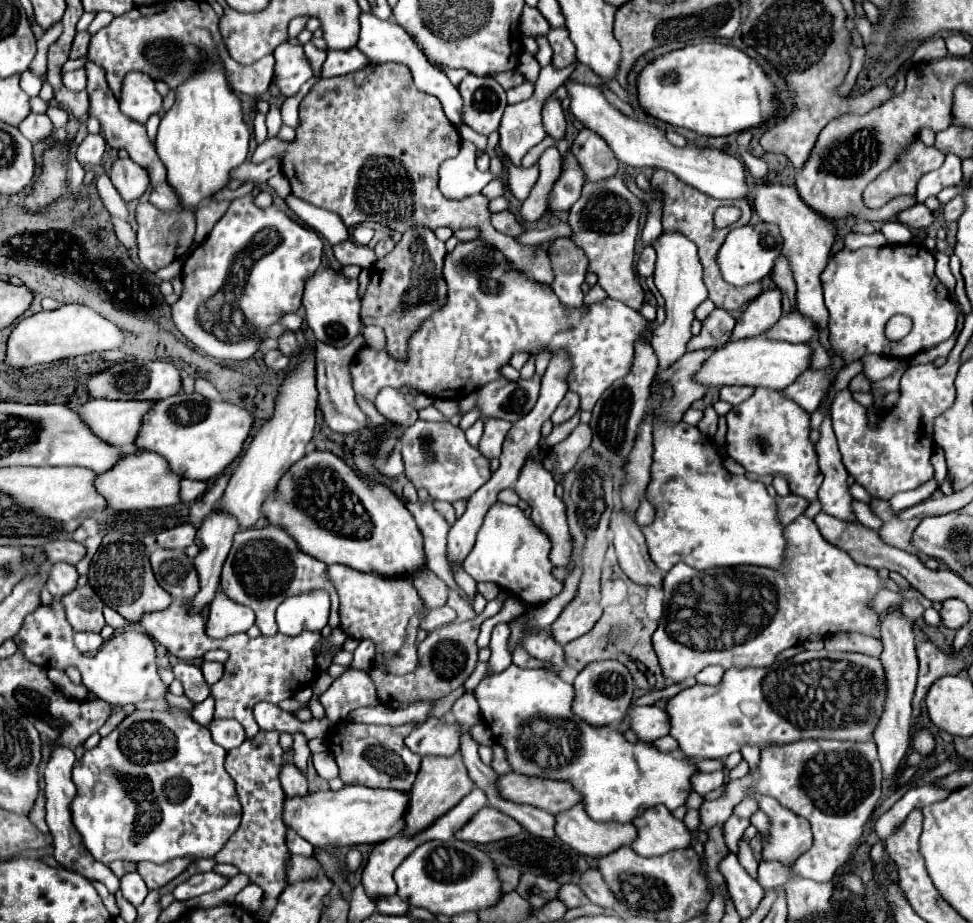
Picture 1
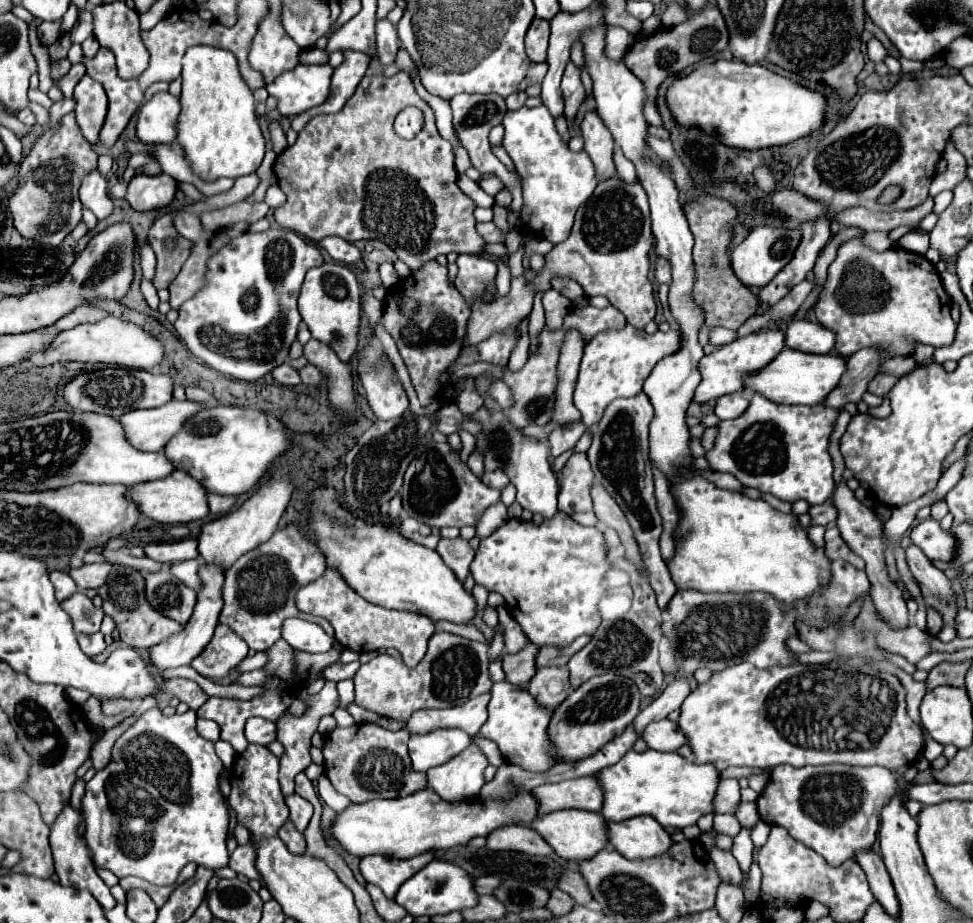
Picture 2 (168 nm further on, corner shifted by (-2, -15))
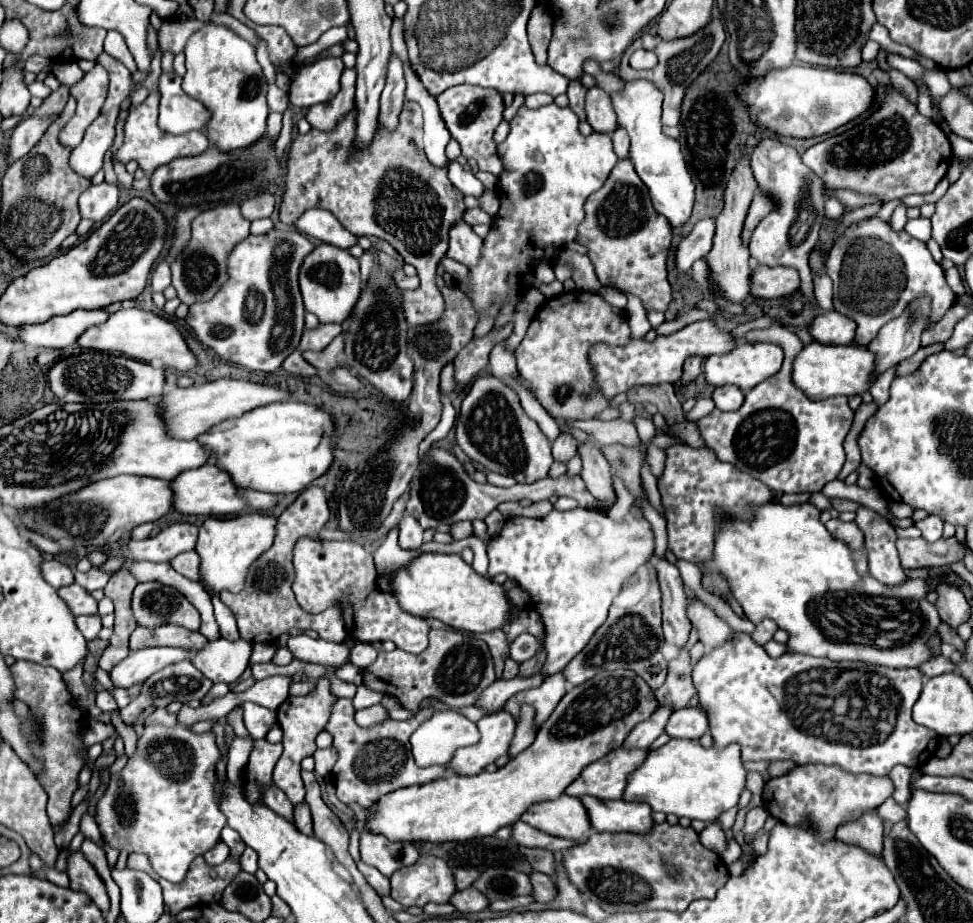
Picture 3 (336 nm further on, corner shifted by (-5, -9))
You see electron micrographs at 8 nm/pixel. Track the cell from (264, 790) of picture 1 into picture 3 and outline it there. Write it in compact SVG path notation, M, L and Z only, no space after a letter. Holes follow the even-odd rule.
M265 739L255 741L255 749L249 757L249 763L245 767L245 771L249 773L249 779L245 779L245 787L247 787L247 797L249 801L261 801L261 793L259 793L259 785L267 785L271 779L271 773L279 761L283 753L283 745L281 743L269 743Z

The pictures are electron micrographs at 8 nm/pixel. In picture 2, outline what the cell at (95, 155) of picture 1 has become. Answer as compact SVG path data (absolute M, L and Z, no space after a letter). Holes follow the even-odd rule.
M98 169L90 171L80 185L80 201L84 207L88 207L98 219L104 219L112 213L114 203L108 197L108 183L106 179L100 175Z

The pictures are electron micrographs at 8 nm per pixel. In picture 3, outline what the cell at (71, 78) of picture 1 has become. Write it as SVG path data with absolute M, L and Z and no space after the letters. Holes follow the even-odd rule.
M27 117L23 119L11 133L11 139L7 143L7 149L5 149L5 155L7 155L7 161L13 163L17 161L19 157L27 155L31 151L31 147L43 137L45 129L49 127L53 119L37 119L37 117Z

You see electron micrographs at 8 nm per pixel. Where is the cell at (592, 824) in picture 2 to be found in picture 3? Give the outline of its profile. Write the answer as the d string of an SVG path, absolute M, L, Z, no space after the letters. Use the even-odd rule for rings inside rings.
M565 793L553 801L531 805L519 819L549 835L573 839L577 843L585 841L591 829L583 803L577 797L569 797Z

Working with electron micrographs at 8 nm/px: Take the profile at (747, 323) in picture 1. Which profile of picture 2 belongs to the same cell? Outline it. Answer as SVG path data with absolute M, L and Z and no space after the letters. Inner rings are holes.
M766 329L766 331L758 331L758 333L752 333L752 335L746 335L742 339L736 339L734 343L722 345L714 353L704 355L700 359L700 363L698 363L698 371L702 375L702 383L696 387L694 403L702 405L702 403L718 399L722 395L728 395L728 393L734 393L734 391L744 391L742 373L754 373L754 371L762 369L782 349L784 349L784 331L782 329Z

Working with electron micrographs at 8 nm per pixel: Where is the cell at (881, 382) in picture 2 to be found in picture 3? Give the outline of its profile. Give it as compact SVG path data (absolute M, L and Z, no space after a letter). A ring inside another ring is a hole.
M935 343L935 345L929 345L929 347L921 347L913 357L909 357L909 359L905 359L905 361L899 363L897 375L909 375L909 373L913 373L929 355L939 353L939 351L943 351L943 349L945 349L943 343Z

